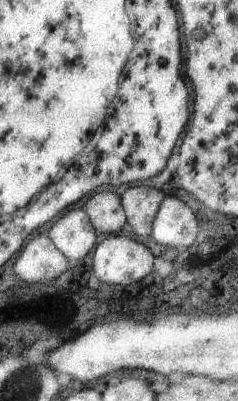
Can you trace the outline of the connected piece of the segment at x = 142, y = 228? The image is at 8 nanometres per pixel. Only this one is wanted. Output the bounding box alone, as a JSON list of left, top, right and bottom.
[121,187,164,235]

